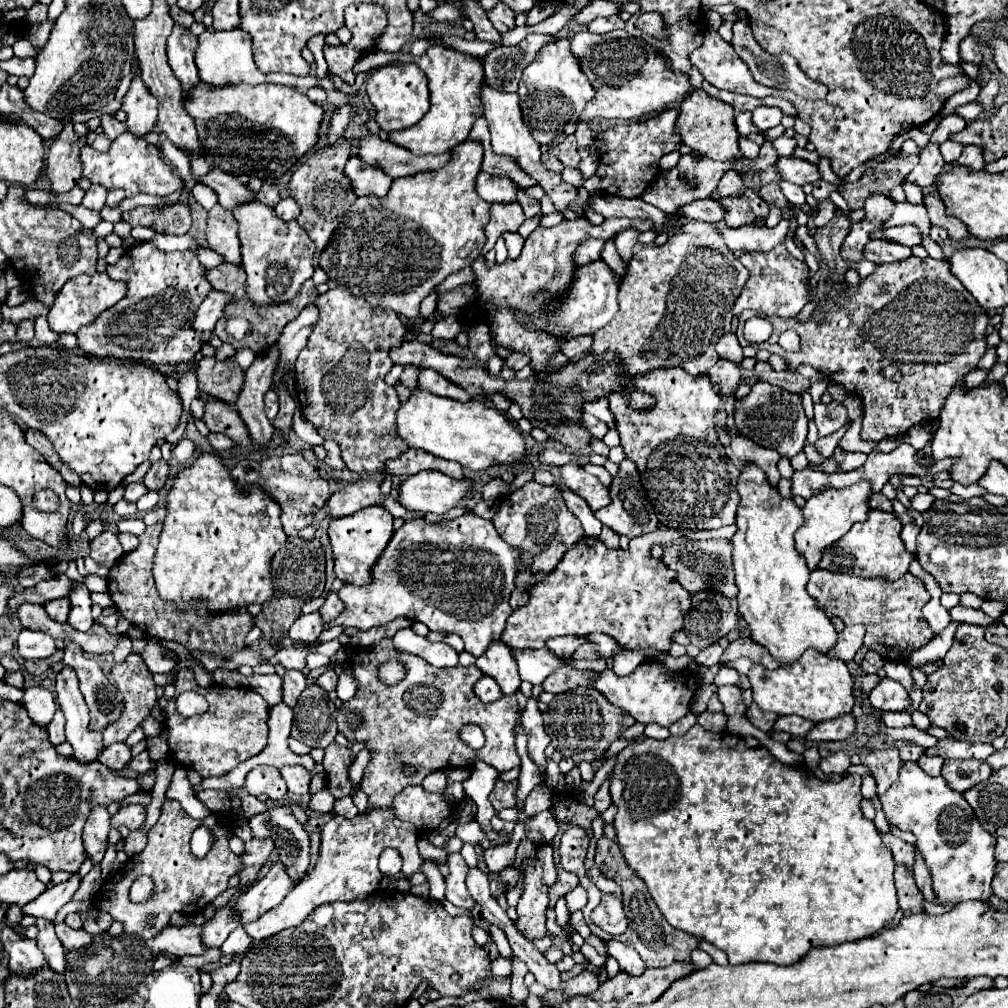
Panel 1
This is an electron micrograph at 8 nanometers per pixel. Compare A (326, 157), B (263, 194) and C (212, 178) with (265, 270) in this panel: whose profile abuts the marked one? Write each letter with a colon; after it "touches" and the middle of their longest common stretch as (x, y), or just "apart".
A: touches (307, 234)
B: touches (264, 204)
C: touches (243, 202)

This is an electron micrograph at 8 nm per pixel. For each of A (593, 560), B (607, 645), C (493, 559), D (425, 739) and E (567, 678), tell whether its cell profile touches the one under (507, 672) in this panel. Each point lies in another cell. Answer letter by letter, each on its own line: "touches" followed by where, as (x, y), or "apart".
A: touches (506, 644)
B: apart
C: touches (488, 647)
D: touches (479, 669)
E: apart

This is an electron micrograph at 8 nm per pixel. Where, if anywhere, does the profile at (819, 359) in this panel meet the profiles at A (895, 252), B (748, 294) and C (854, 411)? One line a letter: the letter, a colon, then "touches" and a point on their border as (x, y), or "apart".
A: touches (895, 260)
B: touches (781, 316)
C: touches (861, 401)

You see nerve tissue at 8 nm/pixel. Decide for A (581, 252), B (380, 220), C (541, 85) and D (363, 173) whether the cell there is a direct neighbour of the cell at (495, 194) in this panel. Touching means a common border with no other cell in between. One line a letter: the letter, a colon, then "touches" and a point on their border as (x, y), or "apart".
A: apart
B: touches (477, 190)
C: apart
D: apart

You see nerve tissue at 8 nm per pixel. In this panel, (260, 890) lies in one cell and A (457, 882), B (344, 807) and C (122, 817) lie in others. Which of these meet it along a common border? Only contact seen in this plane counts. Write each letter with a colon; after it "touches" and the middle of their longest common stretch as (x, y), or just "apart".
A: apart
B: apart
C: apart

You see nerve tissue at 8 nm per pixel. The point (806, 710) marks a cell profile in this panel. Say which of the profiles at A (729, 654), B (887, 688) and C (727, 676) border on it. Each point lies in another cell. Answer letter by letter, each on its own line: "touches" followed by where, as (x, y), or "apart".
A: touches (764, 667)
B: apart
C: touches (748, 680)

